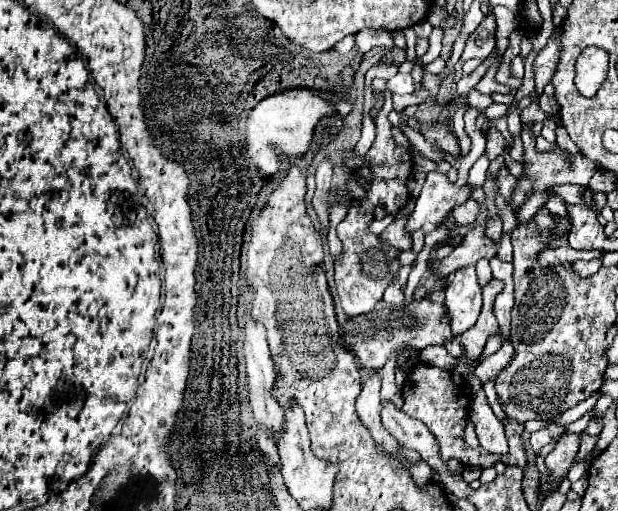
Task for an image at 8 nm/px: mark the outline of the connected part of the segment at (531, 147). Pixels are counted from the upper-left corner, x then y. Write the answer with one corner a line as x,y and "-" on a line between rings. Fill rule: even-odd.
523,123
523,131
521,138
523,138
523,176
517,180
515,190
511,200
505,200
507,208
515,210
521,208
525,204
525,200
533,194
533,192
545,192
557,184
581,184
587,186
587,182
591,180
591,176
597,172
597,164
593,164
587,156
583,154
571,154
563,148
553,148
553,150
545,150
539,152
535,148
535,138
531,134
532,123

